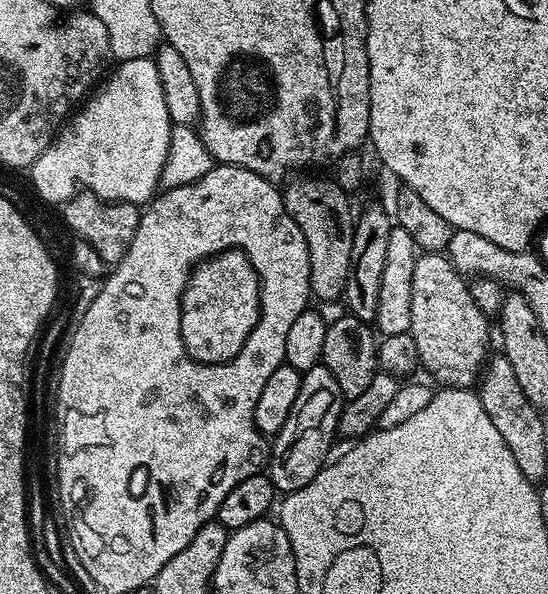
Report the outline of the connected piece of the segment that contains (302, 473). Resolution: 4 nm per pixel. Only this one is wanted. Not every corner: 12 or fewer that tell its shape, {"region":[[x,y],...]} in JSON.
{"region":[[321,363],[302,373],[268,448],[279,493],[327,463],[344,397]]}

